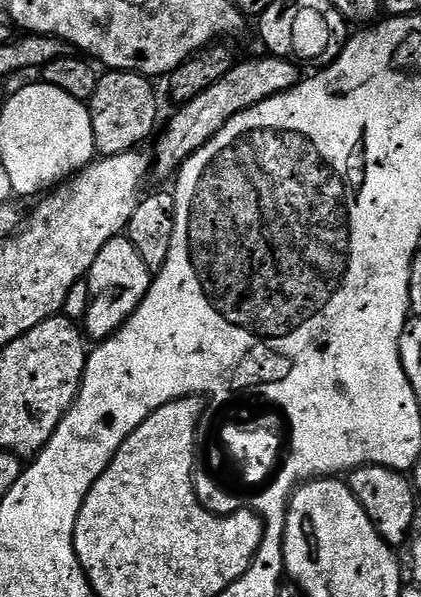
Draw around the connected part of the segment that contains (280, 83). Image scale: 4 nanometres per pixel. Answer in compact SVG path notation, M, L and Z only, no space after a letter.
M286 56L265 57L254 58L251 62L239 61L228 72L228 76L223 76L221 80L216 80L216 84L212 84L212 88L200 92L200 96L196 96L191 102L181 103L177 107L178 111L171 116L170 123L167 124L166 131L163 132L162 139L158 142L157 165L159 162L164 169L177 171L182 163L190 159L200 147L208 144L210 139L216 136L216 132L220 132L220 128L224 128L224 124L228 124L228 120L232 120L240 112L244 112L248 108L252 108L256 104L260 104L264 100L268 100L277 94L282 94L298 85L300 73L298 74L299 63L297 61L291 60Z

